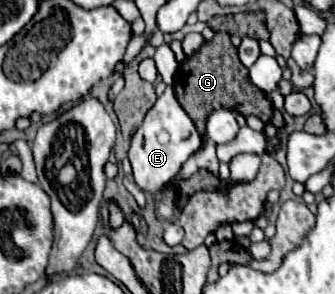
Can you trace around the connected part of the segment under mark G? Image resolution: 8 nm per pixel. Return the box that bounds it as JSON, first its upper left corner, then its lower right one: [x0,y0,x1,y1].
[174,32,272,136]

